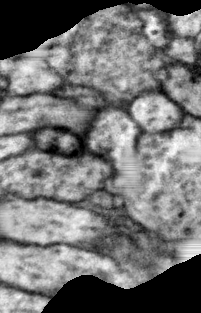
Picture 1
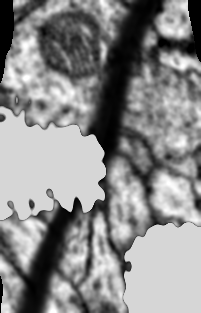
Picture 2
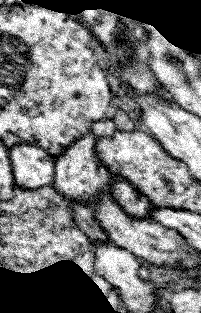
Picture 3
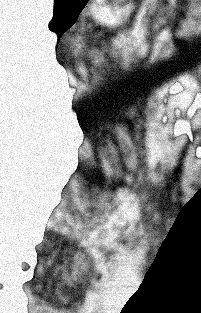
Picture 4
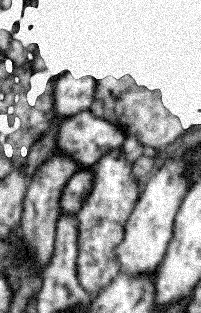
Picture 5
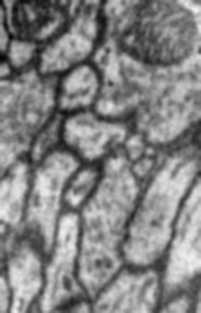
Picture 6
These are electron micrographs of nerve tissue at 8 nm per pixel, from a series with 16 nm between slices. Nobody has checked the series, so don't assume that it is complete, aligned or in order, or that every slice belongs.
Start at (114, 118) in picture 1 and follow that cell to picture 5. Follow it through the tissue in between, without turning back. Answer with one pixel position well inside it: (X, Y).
(84, 136)

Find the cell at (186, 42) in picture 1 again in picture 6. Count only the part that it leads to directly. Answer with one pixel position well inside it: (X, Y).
(21, 54)

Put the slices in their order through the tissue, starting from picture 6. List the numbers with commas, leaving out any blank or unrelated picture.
6, 4, 5, 1, 2, 3

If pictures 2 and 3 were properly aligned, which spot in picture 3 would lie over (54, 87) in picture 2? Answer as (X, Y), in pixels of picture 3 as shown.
(47, 51)

